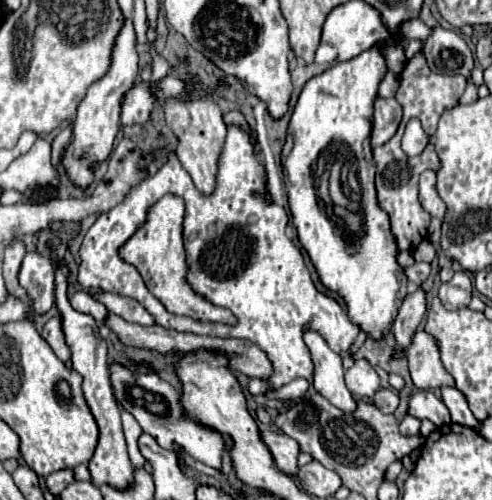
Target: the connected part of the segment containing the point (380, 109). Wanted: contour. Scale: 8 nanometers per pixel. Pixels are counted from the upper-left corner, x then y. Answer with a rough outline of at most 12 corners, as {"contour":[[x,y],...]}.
{"contour":[[376,97],[372,147],[390,141],[400,125],[396,99]]}

